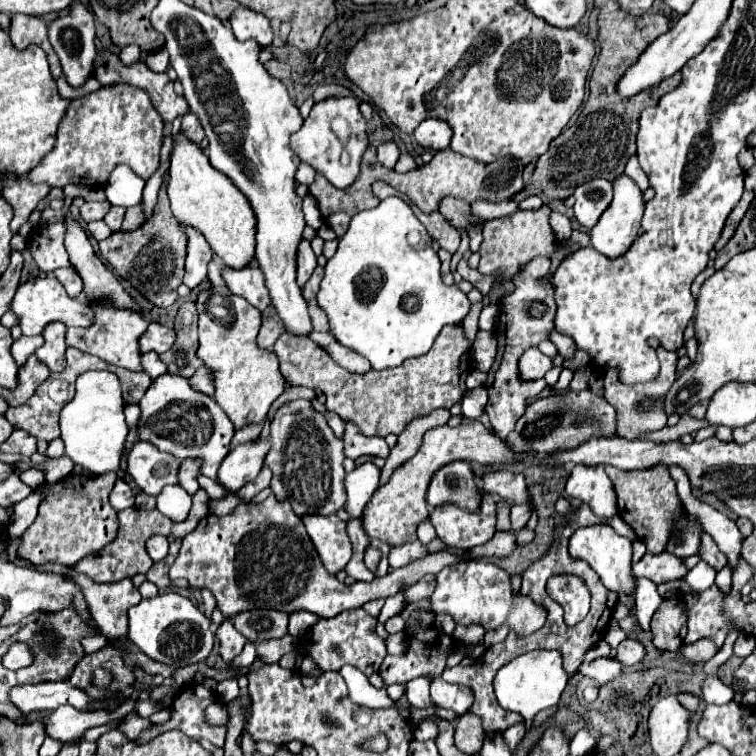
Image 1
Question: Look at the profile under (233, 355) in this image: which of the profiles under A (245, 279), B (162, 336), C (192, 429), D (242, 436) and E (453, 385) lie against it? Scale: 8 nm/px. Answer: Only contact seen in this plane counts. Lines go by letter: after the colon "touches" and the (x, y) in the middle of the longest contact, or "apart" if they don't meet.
A: touches (247, 301)
B: apart
C: touches (224, 412)
D: touches (250, 424)
E: touches (279, 365)

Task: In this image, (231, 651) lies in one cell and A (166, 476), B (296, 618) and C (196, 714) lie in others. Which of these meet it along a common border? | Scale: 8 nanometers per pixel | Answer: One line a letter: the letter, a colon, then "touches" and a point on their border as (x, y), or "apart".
A: apart
B: apart
C: apart

